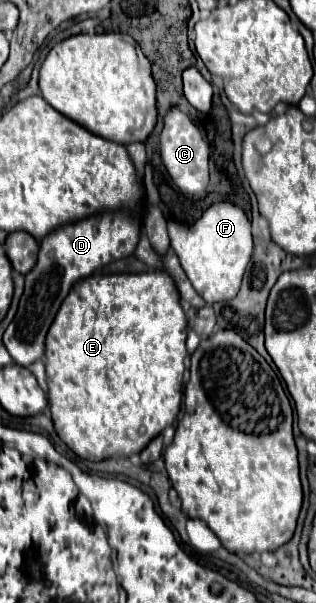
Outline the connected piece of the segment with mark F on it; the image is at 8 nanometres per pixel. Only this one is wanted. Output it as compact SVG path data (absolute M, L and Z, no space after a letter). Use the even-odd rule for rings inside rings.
M216 202L194 224L185 225L169 219L167 229L172 248L178 254L188 280L206 304L232 300L240 290L244 272L254 252L250 220L244 210L232 202Z

